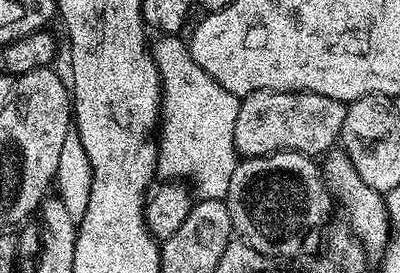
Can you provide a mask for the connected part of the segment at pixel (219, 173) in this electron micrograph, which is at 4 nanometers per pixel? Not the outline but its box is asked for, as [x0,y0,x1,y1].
[150,34,240,199]

